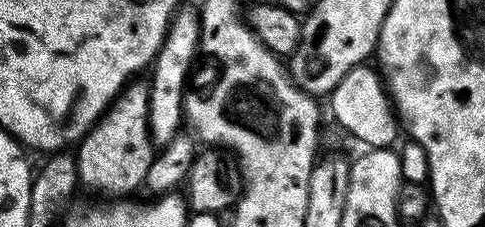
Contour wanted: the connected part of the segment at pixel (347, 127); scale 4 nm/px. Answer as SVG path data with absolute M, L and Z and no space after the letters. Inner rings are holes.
M366 63L358 65L352 71L348 71L348 75L344 75L344 79L340 79L340 83L336 83L336 87L328 94L330 113L338 120L339 127L344 132L351 133L356 140L363 141L363 146L371 149L388 149L395 144L393 141L398 137L398 129L400 133L400 122L379 70L374 67L369 69L368 66L369 64Z

